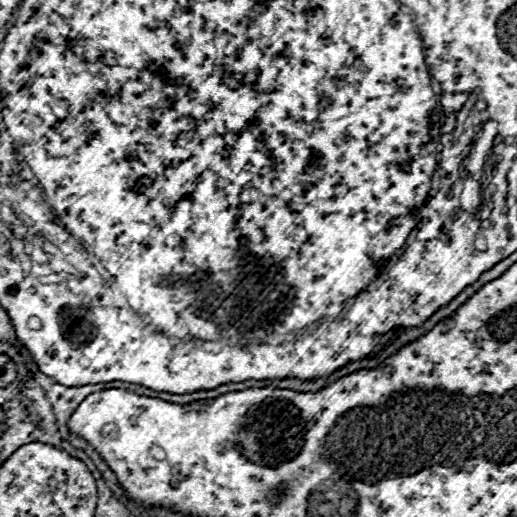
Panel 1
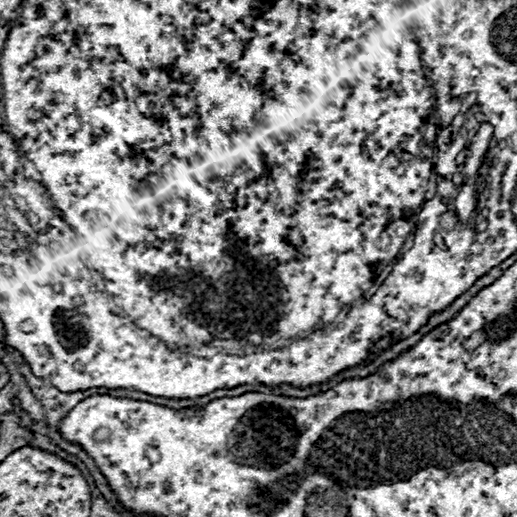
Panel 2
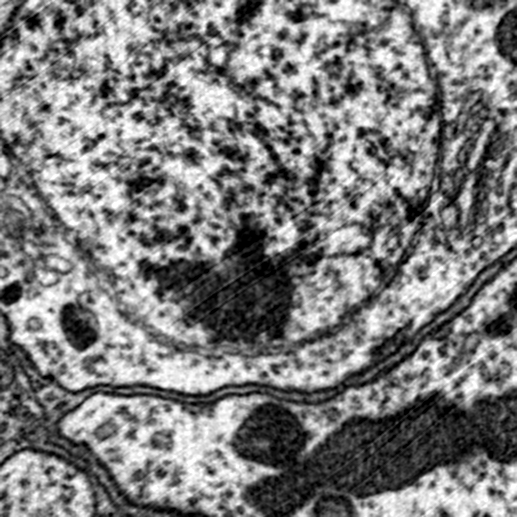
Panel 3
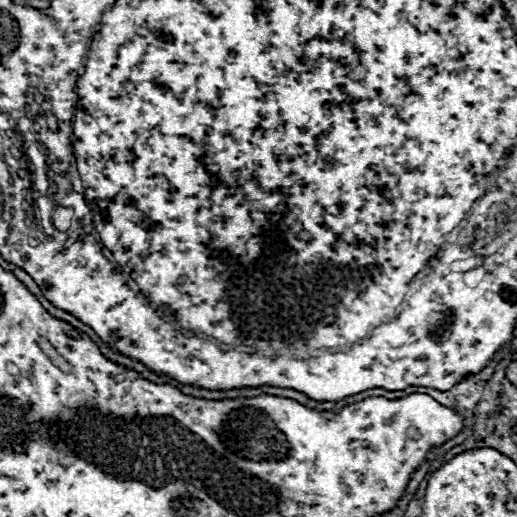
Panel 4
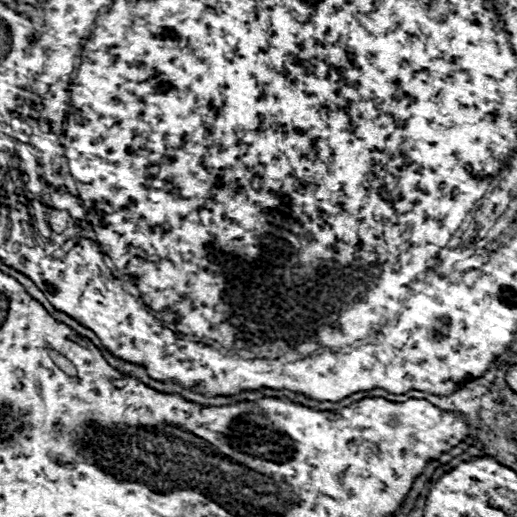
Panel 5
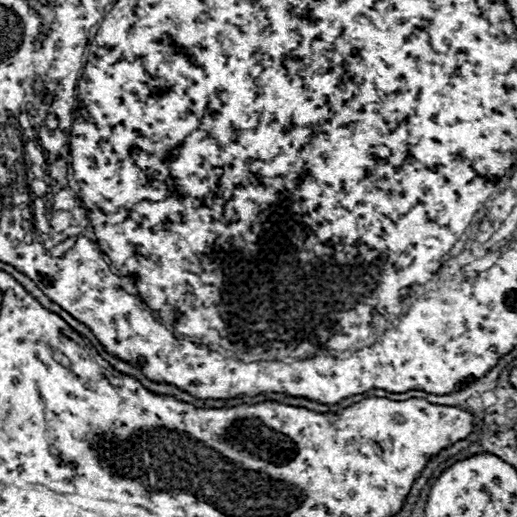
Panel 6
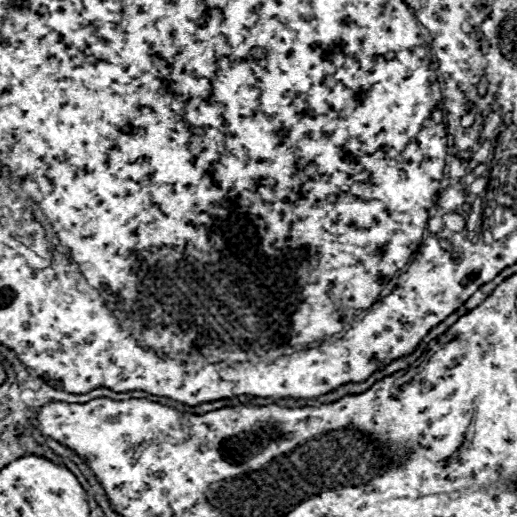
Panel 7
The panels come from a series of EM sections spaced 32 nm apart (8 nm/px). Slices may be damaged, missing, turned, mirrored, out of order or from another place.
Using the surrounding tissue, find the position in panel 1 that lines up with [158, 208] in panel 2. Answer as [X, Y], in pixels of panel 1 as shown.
[165, 207]

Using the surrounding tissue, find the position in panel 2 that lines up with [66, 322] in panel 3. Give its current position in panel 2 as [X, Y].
[58, 324]

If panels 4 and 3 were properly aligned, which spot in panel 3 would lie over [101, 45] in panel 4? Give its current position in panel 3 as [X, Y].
[413, 48]

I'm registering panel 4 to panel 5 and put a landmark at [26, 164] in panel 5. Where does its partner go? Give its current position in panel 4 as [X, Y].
[34, 162]

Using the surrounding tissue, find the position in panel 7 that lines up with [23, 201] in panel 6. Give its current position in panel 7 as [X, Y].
[491, 200]

